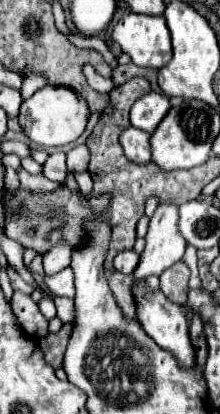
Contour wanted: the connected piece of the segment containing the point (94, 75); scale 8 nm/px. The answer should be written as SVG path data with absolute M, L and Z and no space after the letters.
M83 65L83 75L87 77L89 87L91 87L91 89L95 89L95 91L99 91L99 93L109 93L109 91L113 89L111 79L101 77L101 75L91 67L91 65Z

